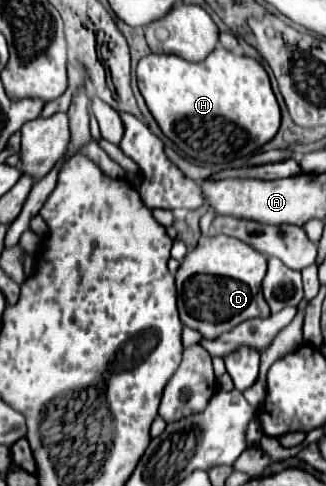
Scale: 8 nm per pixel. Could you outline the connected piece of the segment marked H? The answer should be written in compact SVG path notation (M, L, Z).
M222 46L202 62L186 62L174 54L148 54L136 74L138 90L164 136L194 160L226 164L244 158L270 142L280 128L280 106L266 70L254 58L236 56Z

